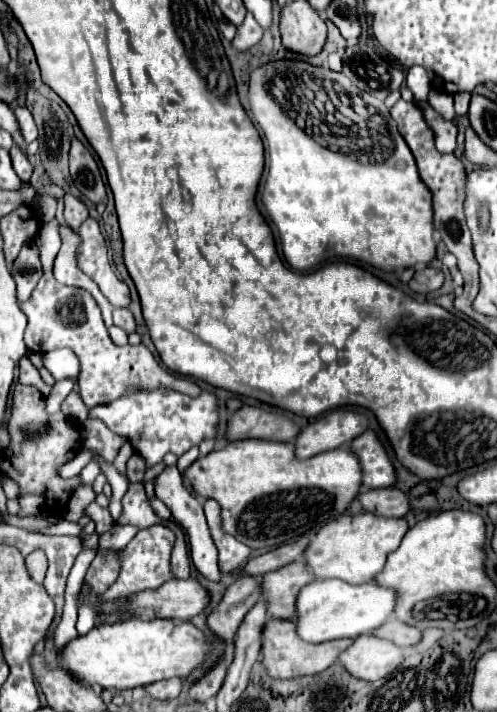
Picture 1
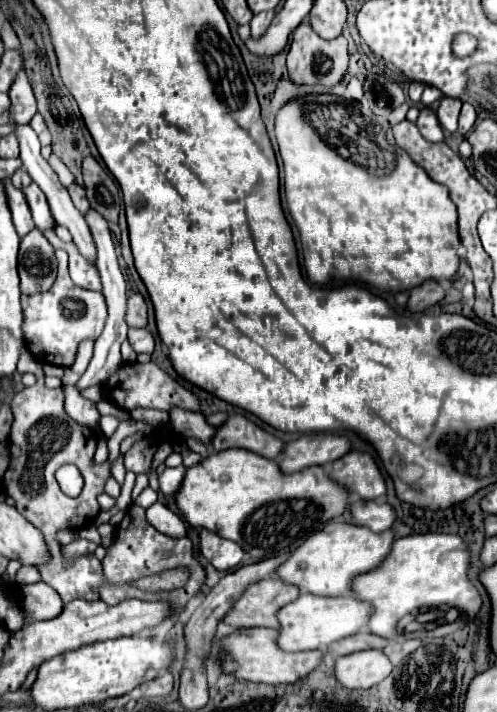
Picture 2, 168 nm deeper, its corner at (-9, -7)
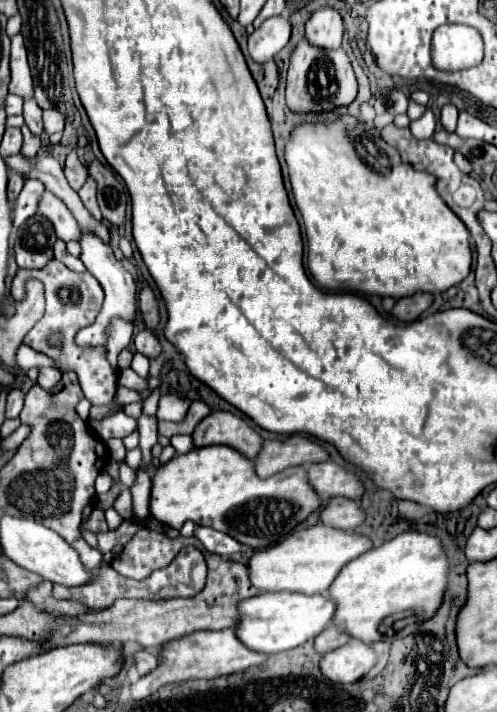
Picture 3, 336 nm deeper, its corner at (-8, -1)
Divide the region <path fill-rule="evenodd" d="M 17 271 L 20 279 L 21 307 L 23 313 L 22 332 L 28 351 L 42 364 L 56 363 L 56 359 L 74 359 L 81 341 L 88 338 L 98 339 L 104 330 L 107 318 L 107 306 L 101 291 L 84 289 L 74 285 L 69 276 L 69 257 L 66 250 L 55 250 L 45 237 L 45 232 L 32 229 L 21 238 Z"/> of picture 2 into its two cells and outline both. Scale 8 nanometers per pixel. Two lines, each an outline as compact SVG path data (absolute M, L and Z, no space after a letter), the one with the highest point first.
M35 228L21 238L17 271L21 294L40 293L52 287L57 276L57 254L45 232Z
M57 250L56 254L57 276L52 287L40 293L21 294L22 332L26 347L40 363L52 365L56 359L74 359L81 341L98 339L108 315L103 293L74 285L69 276L66 250Z

